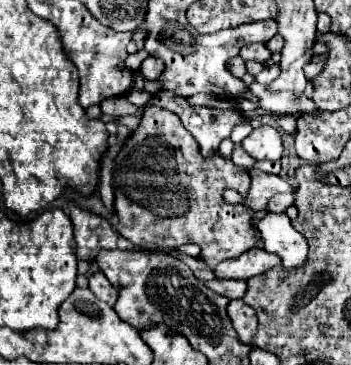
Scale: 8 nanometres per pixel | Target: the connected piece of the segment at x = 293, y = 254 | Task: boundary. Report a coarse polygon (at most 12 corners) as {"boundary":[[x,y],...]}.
{"boundary":[[267,212],[257,224],[263,248],[285,268],[307,260],[307,240],[287,214]]}

